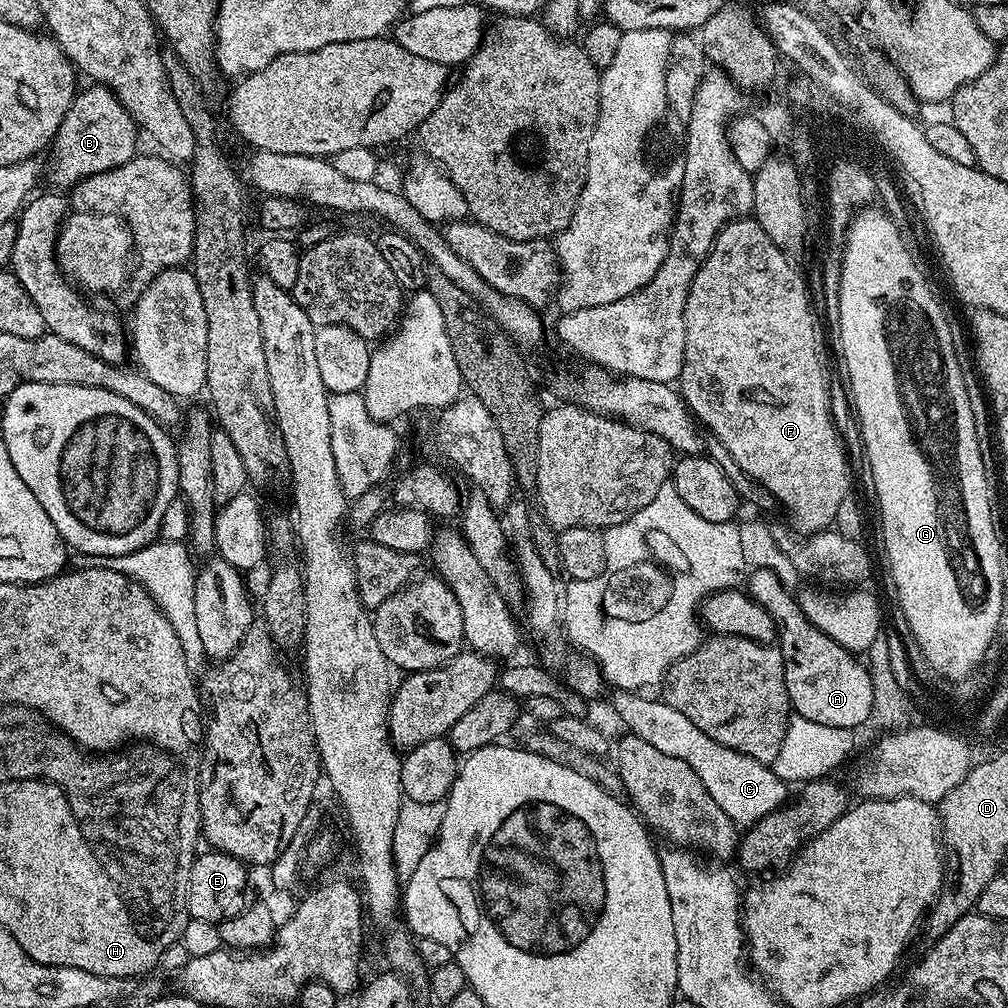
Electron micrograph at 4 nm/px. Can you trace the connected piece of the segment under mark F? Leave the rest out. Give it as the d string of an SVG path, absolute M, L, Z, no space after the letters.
M737 218L737 219L735 219L735 220L731 220L731 222L730 222L730 223L729 223L729 224L728 224L728 225L726 225L726 226L725 226L725 228L724 228L724 229L723 229L723 230L722 230L722 231L720 231L720 233L719 233L719 234L717 234L717 236L716 236L716 241L715 241L715 242L713 242L713 243L712 243L712 248L711 248L711 250L709 250L709 252L708 252L708 257L706 257L706 259L704 259L704 261L703 261L703 262L702 262L702 266L701 266L701 267L700 267L700 269L699 269L699 270L698 270L698 274L694 274L694 282L693 282L693 283L692 283L692 285L691 285L691 286L690 286L690 294L689 294L689 295L688 295L688 297L687 297L687 298L686 298L686 310L685 310L685 311L684 311L684 325L685 325L685 326L686 326L686 350L685 350L685 351L684 351L684 361L683 361L683 362L682 362L682 370L681 370L681 371L680 371L680 379L679 379L679 381L678 381L678 391L679 391L679 393L680 393L680 394L681 394L681 395L682 395L682 397L683 397L683 400L684 400L684 401L685 401L685 403L686 403L686 404L687 404L687 406L688 406L688 409L689 409L689 411L690 411L690 412L691 412L691 413L692 413L692 415L693 415L693 416L694 416L694 417L695 417L695 419L696 419L696 420L697 420L697 421L699 421L699 423L700 423L700 424L701 424L701 425L703 425L703 423L704 423L704 424L705 424L705 426L706 426L706 427L708 427L708 428L709 428L709 430L710 430L710 431L712 431L712 432L709 432L709 433L711 433L711 435L712 435L712 436L713 436L713 437L715 437L715 439L718 439L718 440L720 440L720 441L721 441L721 442L722 442L722 446L726 446L726 450L730 450L730 455L732 455L732 456L733 456L733 457L734 457L734 462L738 462L738 466L739 466L739 467L740 467L740 468L741 468L741 470L742 470L742 471L744 471L744 472L745 472L745 473L746 473L746 474L748 474L748 475L750 475L750 476L752 476L752 478L753 478L753 479L754 479L754 480L756 480L756 481L757 481L757 483L759 483L759 484L761 484L761 485L762 485L762 487L763 487L763 488L764 488L764 489L766 489L766 490L767 490L767 491L768 491L768 494L769 494L769 496L771 496L771 497L772 497L772 499L773 499L773 501L775 501L775 503L776 503L776 504L777 504L777 505L779 505L779 504L781 504L781 506L782 506L782 507L784 507L784 508L785 508L785 510L786 510L786 511L788 511L788 516L789 516L789 518L790 518L790 519L792 519L792 522L790 522L790 524L791 524L791 527L792 527L792 528L793 528L793 529L795 529L795 531L796 531L796 532L798 532L798 533L801 533L801 534L811 534L811 533L817 533L817 532L822 532L822 531L825 531L825 529L827 529L827 528L828 528L828 527L829 527L829 526L832 526L832 525L835 525L835 522L836 522L836 515L837 515L837 514L838 514L838 505L839 505L839 504L841 504L841 502L842 502L842 498L846 498L846 497L847 497L847 496L848 496L848 495L849 495L849 494L850 494L850 488L848 488L848 460L847 460L847 458L846 458L846 457L844 457L844 444L843 444L843 442L842 442L842 441L840 441L840 432L839 432L839 430L838 430L838 429L836 429L836 424L835 424L835 422L834 422L834 421L832 421L832 404L831 404L831 402L830 402L830 401L828 401L828 372L827 372L827 370L826 370L826 369L824 369L824 332L823 332L823 330L822 330L822 329L820 329L820 320L821 320L821 317L820 317L820 316L819 316L819 315L818 315L818 312L817 312L817 316L818 316L818 317L816 317L816 312L815 312L815 310L814 310L814 309L812 309L812 300L811 300L811 298L810 298L810 297L808 297L808 288L807 288L807 286L806 286L806 285L804 285L804 280L803 280L803 278L802 278L802 277L800 277L800 276L799 276L799 274L798 274L798 273L796 273L796 268L795 268L795 266L794 266L794 265L792 265L792 264L791 264L791 262L790 262L790 261L788 261L788 260L791 260L791 259L790 259L790 256L789 256L789 253L787 253L787 252L783 252L783 250L781 250L781 248L779 248L779 247L778 247L778 246L774 246L774 242L770 242L770 234L766 234L766 230L762 230L762 226L761 226L761 225L760 225L760 223L759 223L759 222L757 222L757 220L756 220L756 219L754 219L754 218Z

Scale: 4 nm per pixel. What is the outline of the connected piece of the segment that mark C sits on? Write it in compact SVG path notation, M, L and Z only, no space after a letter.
M616 690L611 693L612 708L616 716L625 724L627 731L633 736L642 738L642 742L650 742L650 746L662 750L662 754L670 754L670 758L678 758L702 778L702 786L706 786L706 794L726 810L726 814L737 826L751 826L776 808L783 808L790 796L789 785L777 778L771 767L758 762L752 756L730 750L714 738L702 734L686 714L674 710L663 698L651 700L648 694L636 690Z

